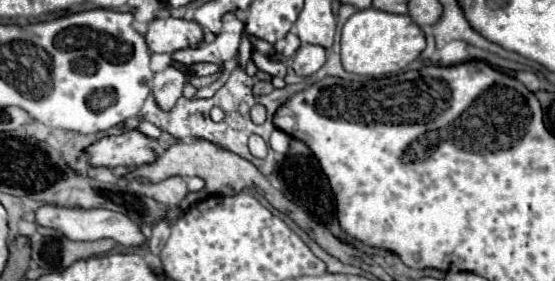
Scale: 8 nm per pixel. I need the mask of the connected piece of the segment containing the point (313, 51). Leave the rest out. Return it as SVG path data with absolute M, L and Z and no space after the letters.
M301 45L295 53L293 59L293 69L299 77L309 77L315 71L319 71L323 67L327 59L327 51L323 47L317 45Z

